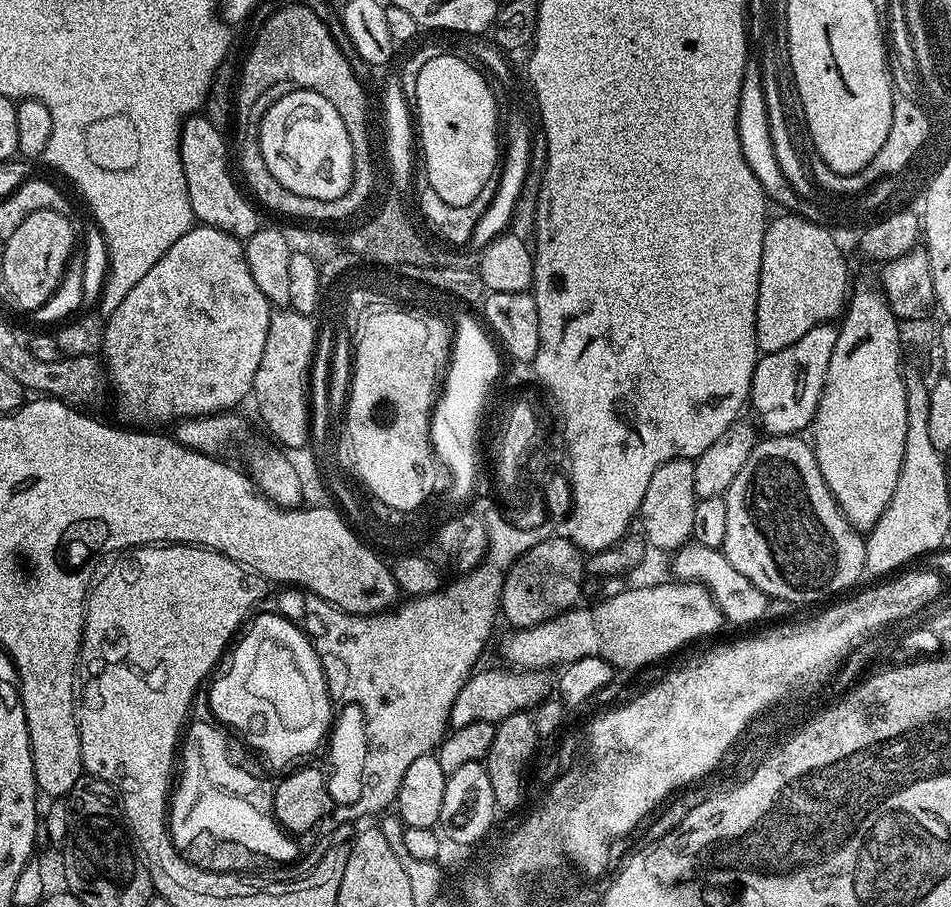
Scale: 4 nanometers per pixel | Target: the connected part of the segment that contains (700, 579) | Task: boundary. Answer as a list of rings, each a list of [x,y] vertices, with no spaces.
[[[689,542],[683,548],[677,549],[671,558],[673,558],[673,577],[676,580],[689,580],[708,589],[729,625],[756,624],[759,620],[765,619],[769,597],[762,590],[758,590],[758,586],[754,586],[750,578],[738,574],[738,570],[730,566],[721,549],[707,548],[701,544]]]

